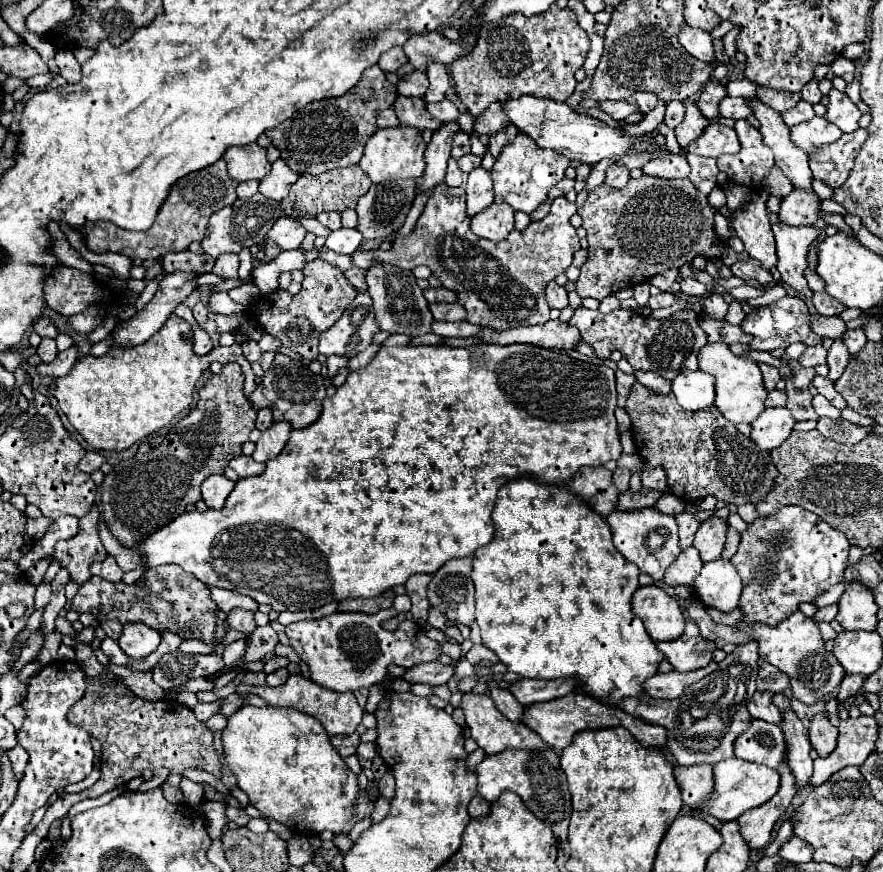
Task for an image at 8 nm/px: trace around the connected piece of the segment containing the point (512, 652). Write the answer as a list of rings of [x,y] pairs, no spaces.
[[[521,476],[521,478],[507,482],[499,490],[497,502],[493,508],[493,522],[495,522],[493,542],[489,542],[487,546],[483,546],[475,552],[473,572],[471,572],[473,586],[475,586],[475,620],[481,626],[483,644],[497,654],[497,658],[509,668],[509,672],[517,672],[523,678],[553,680],[553,678],[571,678],[573,674],[577,674],[577,680],[581,682],[581,690],[585,694],[591,694],[611,706],[615,706],[617,702],[621,702],[627,696],[643,694],[641,682],[645,682],[649,676],[653,676],[657,672],[657,668],[665,656],[657,650],[655,642],[645,632],[643,622],[631,612],[631,596],[639,588],[639,584],[637,584],[639,568],[635,564],[631,564],[629,560],[625,560],[617,552],[617,548],[613,546],[613,540],[611,540],[611,530],[609,530],[607,520],[603,516],[599,516],[593,508],[589,508],[579,496],[575,496],[565,486],[539,484],[531,476]]]

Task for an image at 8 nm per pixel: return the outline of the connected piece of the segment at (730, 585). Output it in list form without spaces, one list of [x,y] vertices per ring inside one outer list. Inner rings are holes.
[[[717,558],[703,564],[699,576],[695,578],[693,594],[697,594],[705,606],[717,608],[721,612],[731,612],[739,606],[741,576],[729,560]]]

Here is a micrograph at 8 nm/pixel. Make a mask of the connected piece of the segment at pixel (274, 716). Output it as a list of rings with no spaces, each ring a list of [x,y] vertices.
[[[243,704],[235,714],[227,718],[227,726],[221,732],[221,744],[225,762],[235,774],[239,788],[249,796],[249,804],[267,818],[285,824],[295,834],[323,830],[331,830],[333,834],[347,834],[357,820],[373,812],[373,800],[369,800],[369,792],[359,790],[357,776],[333,748],[329,734],[321,726],[321,722],[309,714],[293,708],[257,708],[251,704]]]

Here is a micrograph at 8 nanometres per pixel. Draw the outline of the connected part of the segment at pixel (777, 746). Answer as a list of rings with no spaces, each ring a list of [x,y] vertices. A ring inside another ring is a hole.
[[[751,720],[751,726],[735,740],[737,758],[767,768],[777,768],[783,760],[783,752],[785,740],[781,728],[777,724],[767,724],[765,720]]]

